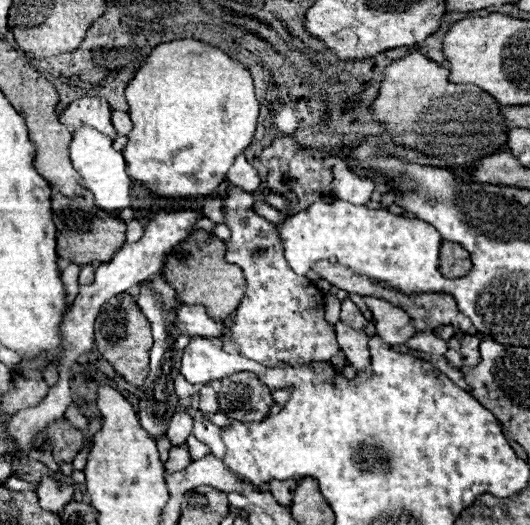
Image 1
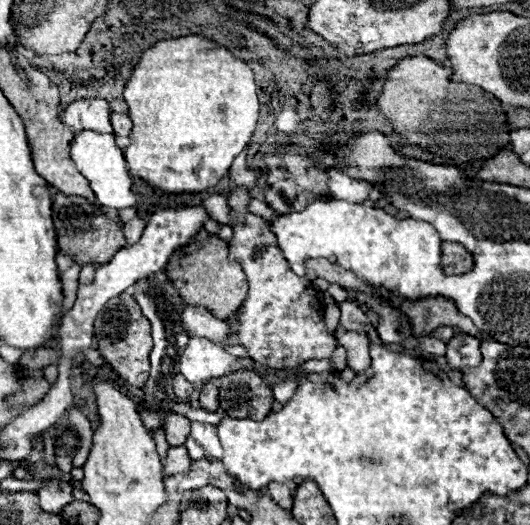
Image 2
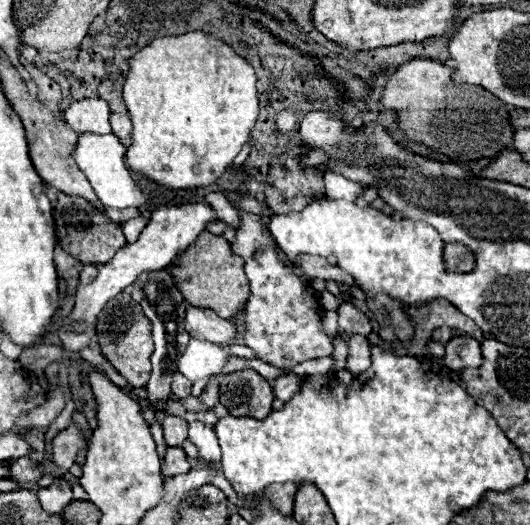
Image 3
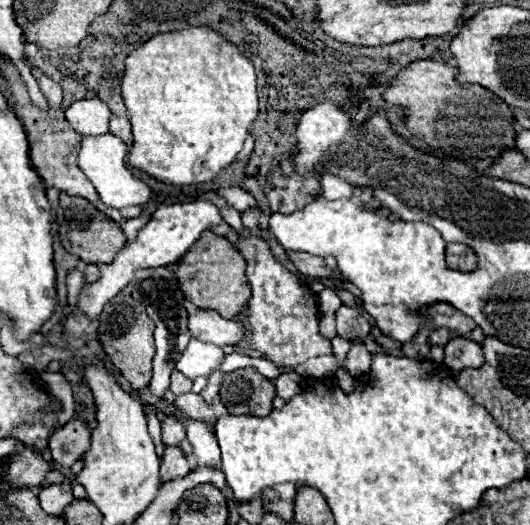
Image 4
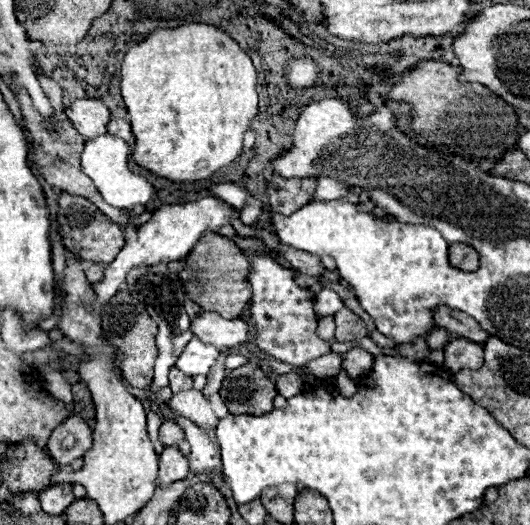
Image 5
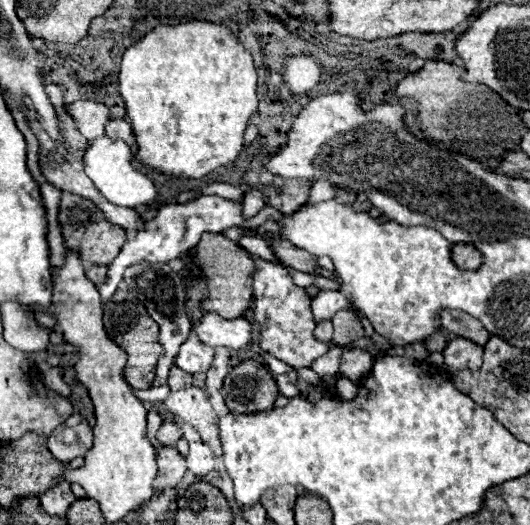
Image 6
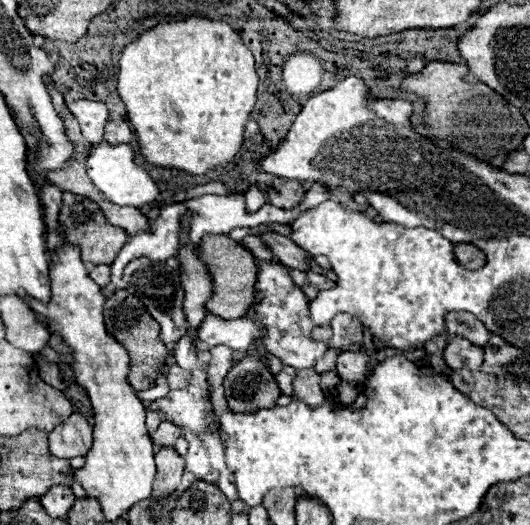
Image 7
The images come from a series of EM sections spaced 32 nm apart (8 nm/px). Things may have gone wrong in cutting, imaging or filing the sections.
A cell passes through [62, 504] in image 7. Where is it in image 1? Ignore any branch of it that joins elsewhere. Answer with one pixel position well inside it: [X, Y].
[53, 496]

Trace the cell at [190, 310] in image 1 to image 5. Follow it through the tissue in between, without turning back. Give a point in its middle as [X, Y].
[209, 327]

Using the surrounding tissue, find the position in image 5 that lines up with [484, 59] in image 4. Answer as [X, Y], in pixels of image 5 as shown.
[484, 59]

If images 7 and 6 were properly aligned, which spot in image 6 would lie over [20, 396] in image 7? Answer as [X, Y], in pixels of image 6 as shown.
[20, 396]

